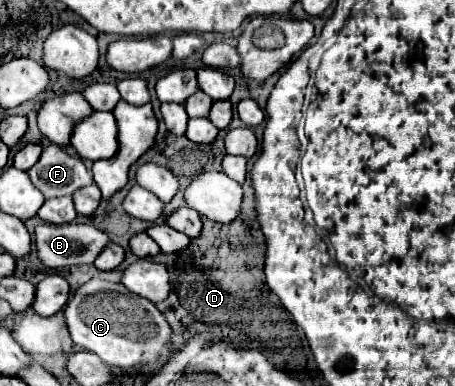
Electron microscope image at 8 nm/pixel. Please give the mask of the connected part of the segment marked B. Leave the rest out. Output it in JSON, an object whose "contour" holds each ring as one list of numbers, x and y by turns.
{"contour":[[42,223,36,227,36,247,38,247,38,257,46,267,70,267,70,265,84,265,84,263,94,263,96,257,108,247,110,237,94,227,94,225,52,225,52,223]]}

